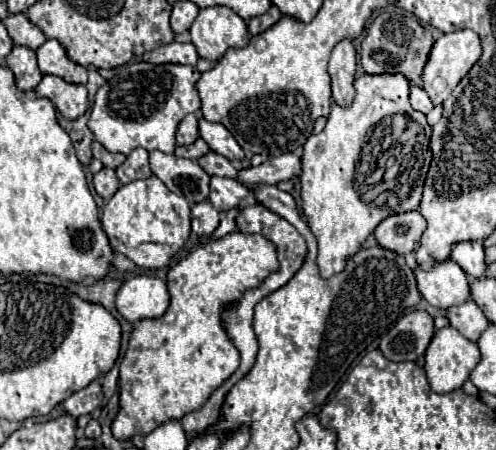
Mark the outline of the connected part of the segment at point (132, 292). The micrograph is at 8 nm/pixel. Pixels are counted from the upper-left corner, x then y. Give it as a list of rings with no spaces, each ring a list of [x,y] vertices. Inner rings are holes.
[[[133,276],[117,292],[117,310],[129,322],[159,318],[169,306],[167,284],[155,276]]]

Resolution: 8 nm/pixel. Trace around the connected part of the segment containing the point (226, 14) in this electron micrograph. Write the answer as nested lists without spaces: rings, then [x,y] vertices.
[[[227,6],[203,8],[189,32],[197,54],[205,60],[219,60],[227,48],[243,48],[249,44],[245,20]]]

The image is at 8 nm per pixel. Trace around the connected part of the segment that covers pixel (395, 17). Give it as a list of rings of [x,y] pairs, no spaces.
[[[401,10],[381,12],[369,26],[367,36],[361,44],[361,64],[367,74],[403,74],[411,84],[423,88],[423,68],[429,62],[435,38],[429,28],[421,26],[419,20]]]

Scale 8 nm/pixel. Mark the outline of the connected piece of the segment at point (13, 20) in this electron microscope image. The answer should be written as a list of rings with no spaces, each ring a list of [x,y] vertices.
[[[9,14],[3,22],[7,26],[11,40],[17,46],[27,46],[31,50],[37,50],[47,40],[45,34],[25,14]]]

